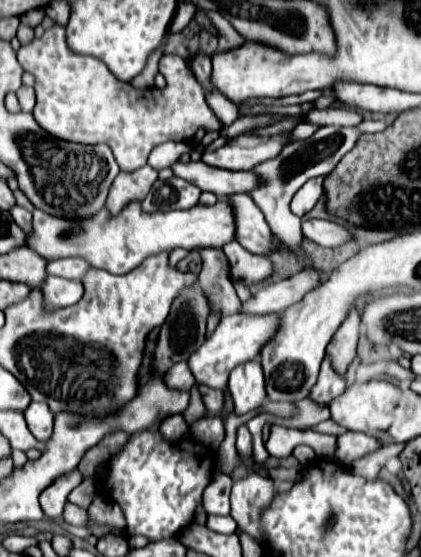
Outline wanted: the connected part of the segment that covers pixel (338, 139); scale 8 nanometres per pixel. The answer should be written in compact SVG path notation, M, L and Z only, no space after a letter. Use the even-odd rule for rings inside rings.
M366 119L362 121L358 127L320 127L312 137L302 139L302 141L292 141L286 143L284 149L280 151L278 157L266 161L266 163L258 163L258 167L252 169L254 175L258 175L260 185L250 193L250 197L256 201L256 205L262 209L270 229L274 231L274 235L290 249L294 251L300 259L308 261L308 255L304 251L304 235L300 231L300 217L296 217L290 211L290 201L294 197L294 193L312 177L324 177L328 175L338 161L354 147L356 139L362 133L376 133L376 131L384 131L388 127L386 121L374 121L374 119Z

